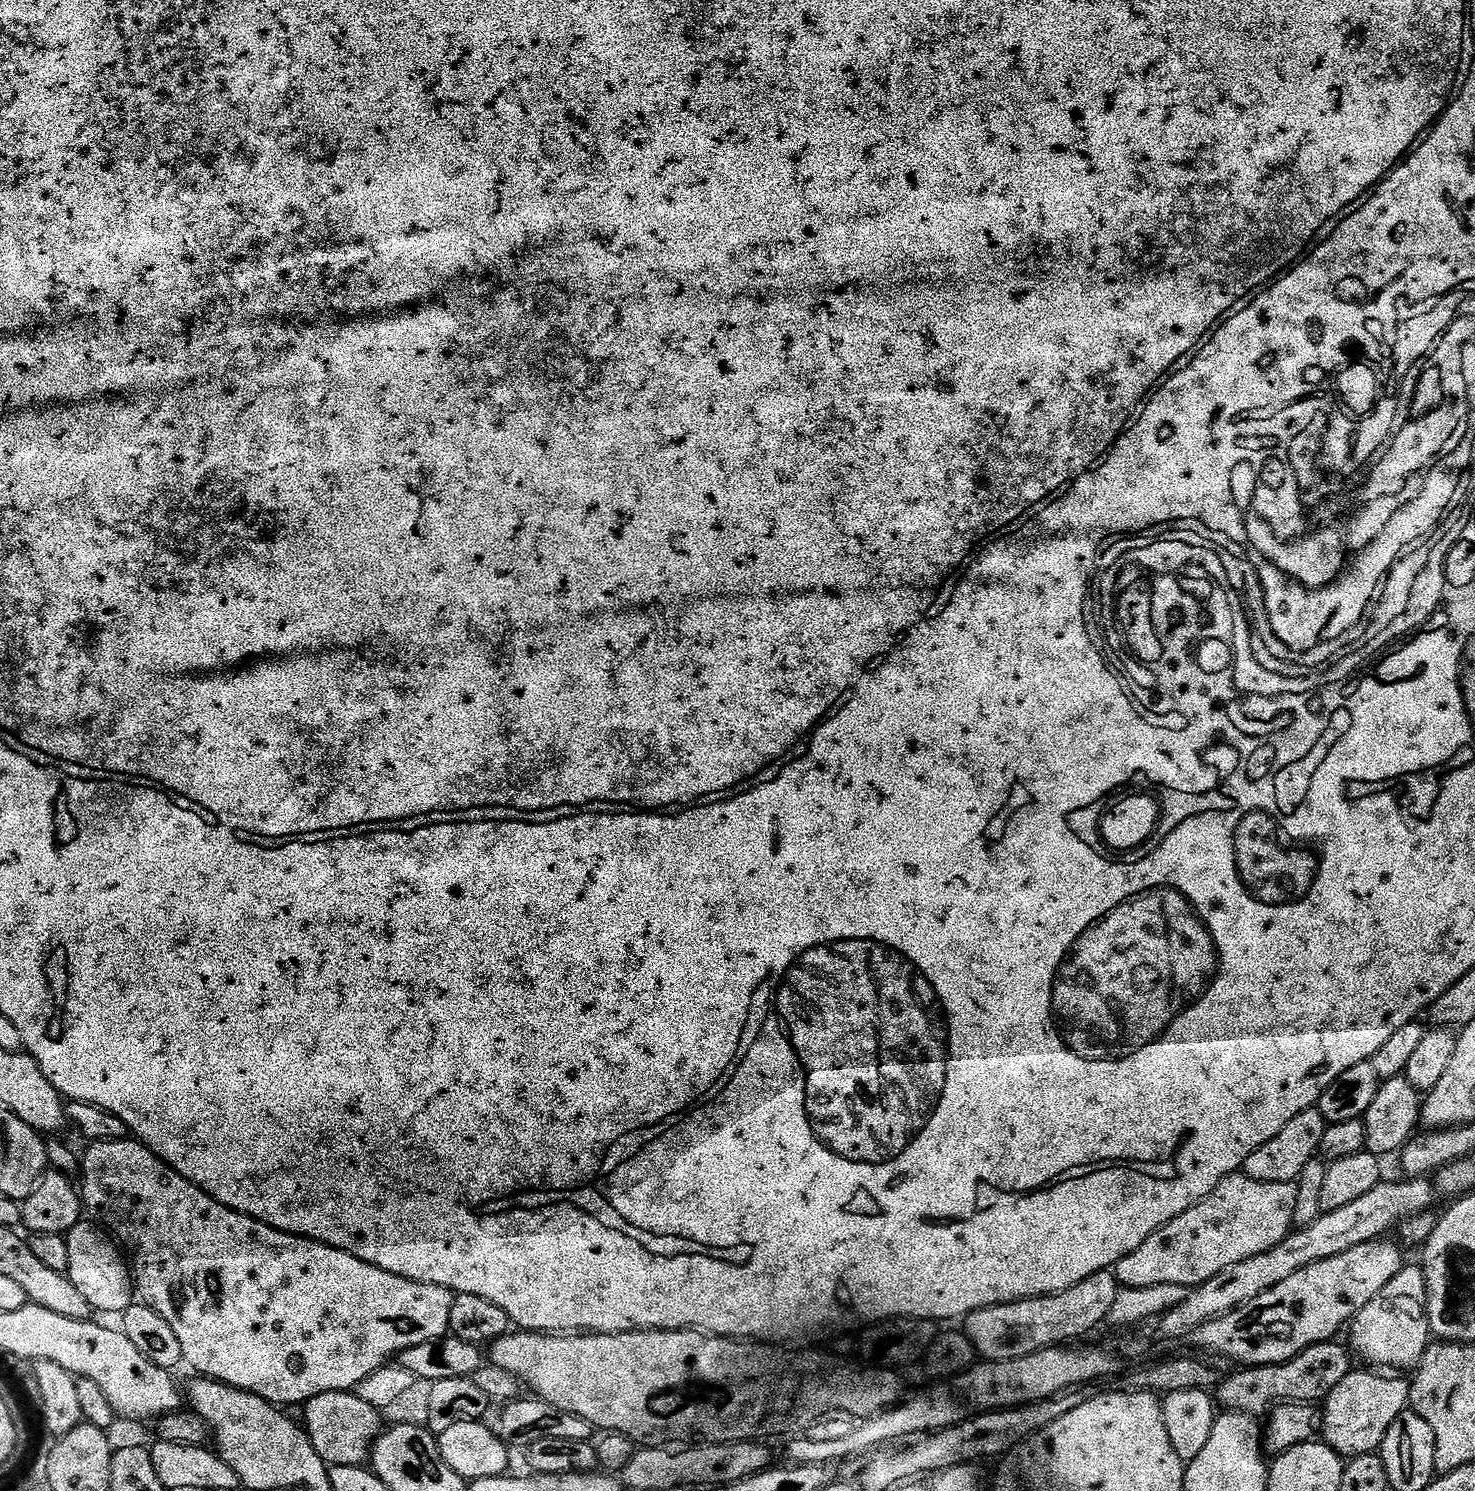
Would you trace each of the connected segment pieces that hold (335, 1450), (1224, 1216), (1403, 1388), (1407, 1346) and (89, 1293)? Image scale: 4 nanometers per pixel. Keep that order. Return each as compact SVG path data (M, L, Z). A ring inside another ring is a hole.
M351 1391L318 1394L303 1405L302 1412L304 1412L302 1424L312 1440L314 1450L328 1466L363 1465L369 1459L372 1443L382 1431L381 1409Z
M1243 1174L1227 1176L1207 1198L1162 1225L1138 1250L1118 1261L1116 1278L1125 1288L1177 1284L1191 1290L1222 1270L1281 1244L1293 1231L1298 1196L1295 1183L1257 1182Z
M1353 1370L1334 1388L1328 1395L1327 1400L1322 1404L1322 1436L1330 1447L1335 1448L1341 1456L1351 1458L1354 1456L1367 1456L1375 1453L1390 1426L1399 1418L1410 1404L1410 1384L1407 1379L1403 1380L1403 1375L1379 1376L1376 1372L1359 1372Z
M1405 1266L1388 1285L1375 1296L1351 1321L1351 1347L1376 1364L1393 1364L1393 1369L1415 1369L1430 1343L1430 1329L1426 1315L1428 1283L1423 1267Z
M81 1222L66 1233L70 1246L70 1266L66 1275L78 1286L86 1302L97 1313L122 1314L134 1303L134 1281L129 1261L118 1247L117 1241L99 1223ZM88 1223L88 1224L87 1224Z

